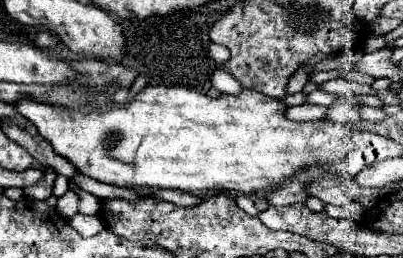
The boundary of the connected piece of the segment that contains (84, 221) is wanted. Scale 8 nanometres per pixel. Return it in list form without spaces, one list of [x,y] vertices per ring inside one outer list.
[[[76,213],[70,219],[70,225],[74,225],[74,229],[78,229],[78,233],[82,233],[84,237],[92,237],[98,231],[104,229],[104,223],[102,223],[100,217],[88,217],[88,215],[82,215],[82,213]]]

